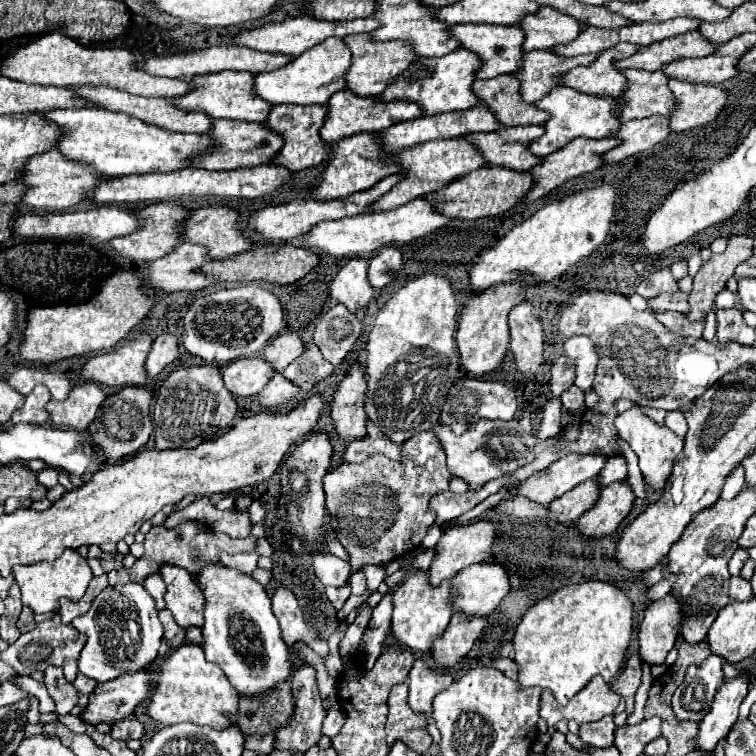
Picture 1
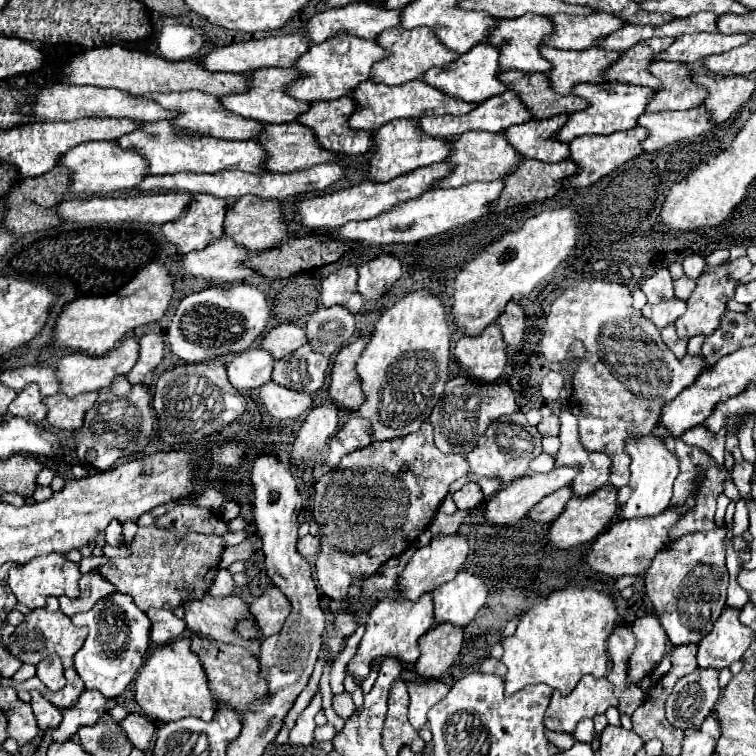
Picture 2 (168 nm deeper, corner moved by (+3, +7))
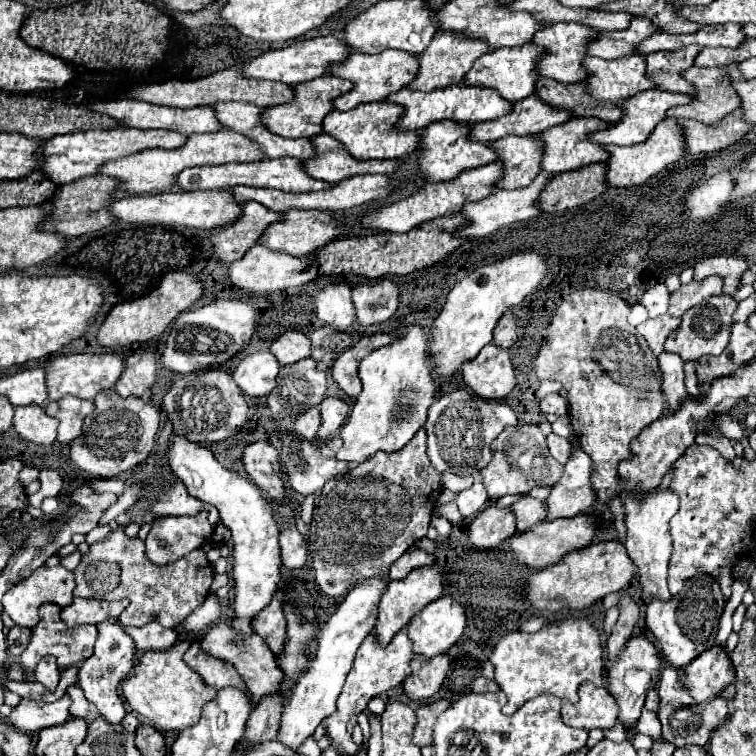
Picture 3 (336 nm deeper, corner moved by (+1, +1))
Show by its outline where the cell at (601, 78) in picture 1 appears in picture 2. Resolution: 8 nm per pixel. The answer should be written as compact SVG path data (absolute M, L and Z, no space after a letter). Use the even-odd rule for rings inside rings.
M652 38L644 40L644 44L634 44L632 48L620 52L620 60L608 68L608 80L606 82L622 82L622 84L638 84L648 86L652 90L660 88L660 82L648 72L648 64L652 58L666 50L674 40L668 38Z

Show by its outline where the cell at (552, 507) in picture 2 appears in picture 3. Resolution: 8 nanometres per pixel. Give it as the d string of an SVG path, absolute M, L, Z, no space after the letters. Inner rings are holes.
M524 496L520 500L516 500L510 510L514 510L514 516L516 516L516 528L522 532L538 522L544 522L546 520L546 508L544 508L544 502L532 498L532 496Z

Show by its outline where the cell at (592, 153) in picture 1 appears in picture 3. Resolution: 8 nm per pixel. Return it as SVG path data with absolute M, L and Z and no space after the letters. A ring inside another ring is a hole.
M674 118L662 120L644 144L634 144L634 146L604 146L604 148L610 152L610 158L606 162L608 164L606 182L610 186L622 186L622 188L644 184L648 178L656 176L668 164L678 162L686 154L684 152L684 130L678 124L678 120L674 120Z

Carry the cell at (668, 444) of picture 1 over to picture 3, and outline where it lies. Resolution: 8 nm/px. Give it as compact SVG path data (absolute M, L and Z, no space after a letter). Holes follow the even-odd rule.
M670 490L662 492L644 492L642 496L630 496L624 502L626 510L626 528L628 528L628 538L626 538L626 552L630 560L636 564L636 576L640 582L640 590L646 596L656 596L660 600L670 600L672 594L668 590L666 574L668 574L668 560L672 554L672 542L670 542L670 518L678 512L678 496Z

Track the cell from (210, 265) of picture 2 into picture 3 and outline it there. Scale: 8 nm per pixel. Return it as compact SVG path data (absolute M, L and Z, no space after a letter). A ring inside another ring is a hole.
M254 246L250 248L242 260L236 260L230 264L230 280L232 284L236 284L242 290L254 292L254 294L270 294L276 290L286 290L286 288L294 288L294 286L302 286L308 284L312 280L318 278L318 260L314 256L302 256L302 258L294 258L286 252L278 252L278 250L268 250L264 246Z

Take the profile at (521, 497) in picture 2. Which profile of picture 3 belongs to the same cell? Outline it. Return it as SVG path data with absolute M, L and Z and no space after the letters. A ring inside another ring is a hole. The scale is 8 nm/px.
M490 504L468 526L468 540L476 550L490 550L500 546L516 532L516 518L510 508L496 508Z

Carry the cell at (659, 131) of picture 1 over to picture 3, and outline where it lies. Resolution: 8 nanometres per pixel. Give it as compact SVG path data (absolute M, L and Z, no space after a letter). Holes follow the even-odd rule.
M742 110L726 116L720 126L706 126L694 120L678 120L684 126L686 134L686 152L690 154L712 154L720 150L728 150L738 144L752 126L746 124Z

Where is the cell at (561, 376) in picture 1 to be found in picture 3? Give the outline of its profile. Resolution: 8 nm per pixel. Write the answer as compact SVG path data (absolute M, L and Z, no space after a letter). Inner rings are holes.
M548 394L540 402L540 410L544 414L556 414L556 416L568 416L568 400L560 394Z

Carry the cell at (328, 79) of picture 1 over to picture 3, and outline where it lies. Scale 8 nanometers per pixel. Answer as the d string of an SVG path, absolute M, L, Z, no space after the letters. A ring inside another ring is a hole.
M384 50L380 54L362 54L362 52L354 52L350 54L350 58L338 66L332 66L332 74L338 78L346 78L350 82L354 82L354 90L344 94L342 98L336 98L332 104L336 110L352 110L358 104L366 104L366 102L378 102L378 100L386 100L390 94L398 92L400 88L406 88L418 74L418 58L404 52L404 50Z

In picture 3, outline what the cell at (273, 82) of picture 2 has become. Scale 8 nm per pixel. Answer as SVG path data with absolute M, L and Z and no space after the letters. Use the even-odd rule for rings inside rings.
M324 76L324 78L316 78L312 82L302 82L296 86L294 100L290 104L266 108L262 112L262 122L268 126L268 130L272 130L274 134L284 136L284 138L314 138L318 134L324 134L322 120L328 112L334 110L332 100L350 92L352 88L354 88L354 84L350 80L342 80L336 76Z

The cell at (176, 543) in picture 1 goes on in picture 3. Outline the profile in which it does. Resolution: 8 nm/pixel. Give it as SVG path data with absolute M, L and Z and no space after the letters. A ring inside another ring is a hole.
M124 528L110 532L104 540L94 542L80 564L74 570L76 588L74 596L94 600L122 600L128 598L130 606L124 612L124 626L144 626L146 622L158 622L166 628L176 628L194 608L198 608L210 592L214 572L206 560L206 554L198 548L172 564L158 566L148 560L144 542L140 538L128 538Z

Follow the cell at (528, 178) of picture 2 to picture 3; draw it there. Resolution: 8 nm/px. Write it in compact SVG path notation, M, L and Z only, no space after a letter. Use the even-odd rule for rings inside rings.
M590 164L574 172L562 172L552 178L546 190L538 198L542 212L560 212L578 208L592 198L604 194L606 186L606 164Z

